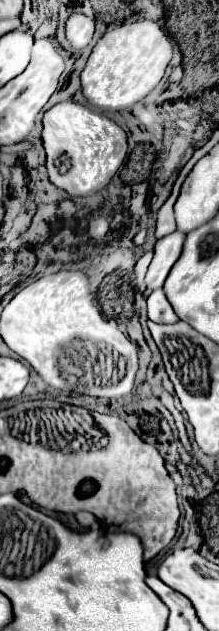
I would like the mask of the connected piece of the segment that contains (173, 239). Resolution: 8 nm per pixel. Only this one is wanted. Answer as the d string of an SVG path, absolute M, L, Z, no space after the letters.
M174 231L172 235L158 239L156 249L154 249L154 259L146 273L146 285L150 289L160 289L164 285L172 265L178 261L178 257L182 253L184 239L186 239L186 233L182 233L182 231Z

